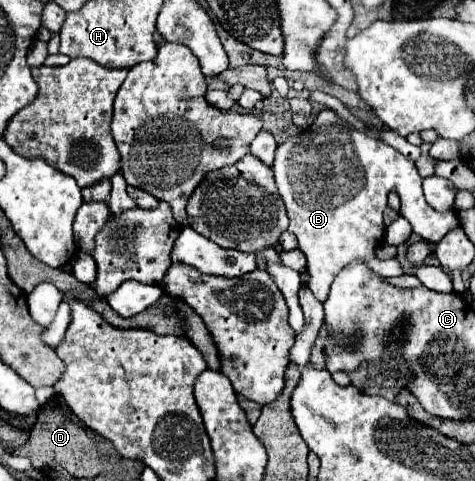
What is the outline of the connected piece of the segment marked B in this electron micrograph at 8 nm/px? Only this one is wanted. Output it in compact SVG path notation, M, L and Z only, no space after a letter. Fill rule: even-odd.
M325 109L317 115L315 123L305 129L301 135L287 139L283 145L277 147L275 153L275 163L273 163L273 173L275 173L275 183L279 189L279 195L287 207L289 213L289 231L297 235L299 239L299 249L307 257L307 273L311 275L309 279L309 289L319 301L325 301L329 295L330 286L343 267L347 267L353 261L365 263L369 269L373 269L379 275L403 275L403 269L399 262L393 258L392 262L385 262L375 257L375 247L381 243L384 237L385 226L383 223L383 211L387 207L387 195L391 191L399 191L401 200L401 211L412 226L412 230L421 239L430 243L439 243L451 229L459 225L457 213L453 211L435 211L429 207L429 203L423 197L421 191L421 179L419 173L407 157L403 157L397 149L391 145L383 143L381 139L373 135L365 135L355 131L347 121L339 119L331 109Z

